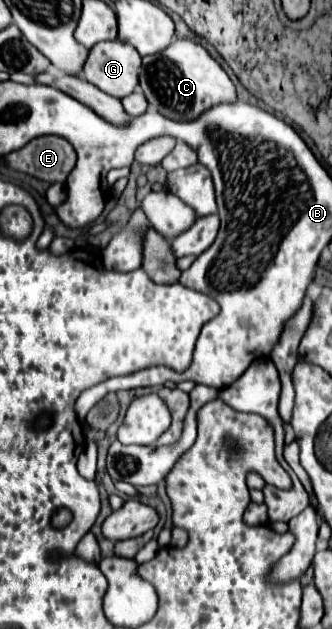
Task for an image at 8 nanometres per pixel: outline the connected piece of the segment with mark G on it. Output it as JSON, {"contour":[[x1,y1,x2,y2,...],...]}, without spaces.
{"contour":[[115,39,109,43,97,43,89,51,83,75,103,93,123,99,137,87,139,69,141,55,137,53,137,49]]}

